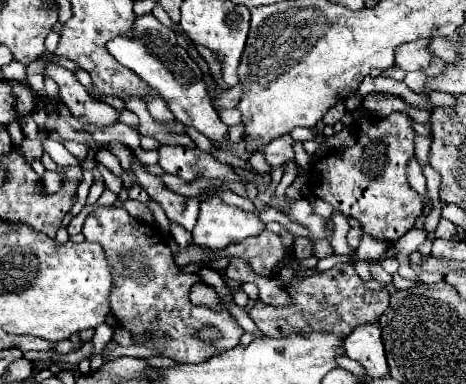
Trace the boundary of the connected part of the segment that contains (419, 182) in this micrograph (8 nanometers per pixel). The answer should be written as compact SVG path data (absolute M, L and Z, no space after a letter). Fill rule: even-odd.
M416 157L410 160L407 174L408 174L408 182L410 186L412 186L412 188L414 188L414 190L416 190L424 200L432 204L432 201L427 194L425 176L423 175L422 168L418 163L418 161L416 160Z

